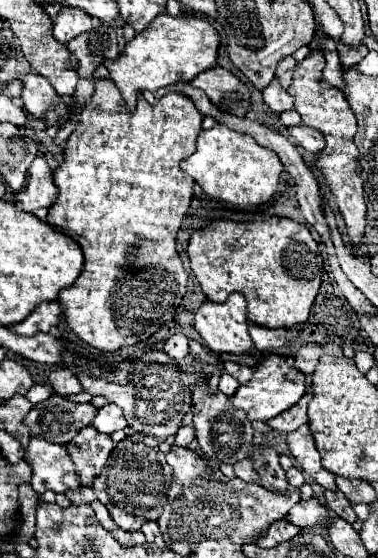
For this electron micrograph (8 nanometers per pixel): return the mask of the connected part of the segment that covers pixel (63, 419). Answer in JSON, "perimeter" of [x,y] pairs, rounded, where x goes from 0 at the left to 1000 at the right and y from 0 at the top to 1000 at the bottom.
{"perimeter":[[[159,708],[85,729],[69,747],[69,765],[85,780],[111,783],[132,794],[185,794],[217,765],[243,762],[254,733],[238,722],[196,722]]]}

